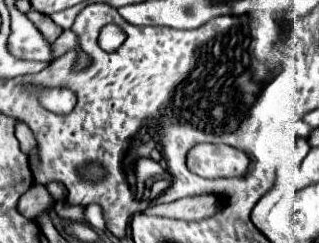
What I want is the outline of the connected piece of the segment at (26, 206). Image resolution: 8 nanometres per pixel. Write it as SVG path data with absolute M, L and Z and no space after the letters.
M35 184L21 200L19 200L19 212L27 218L35 218L41 210L49 210L55 204L53 196L43 184Z

